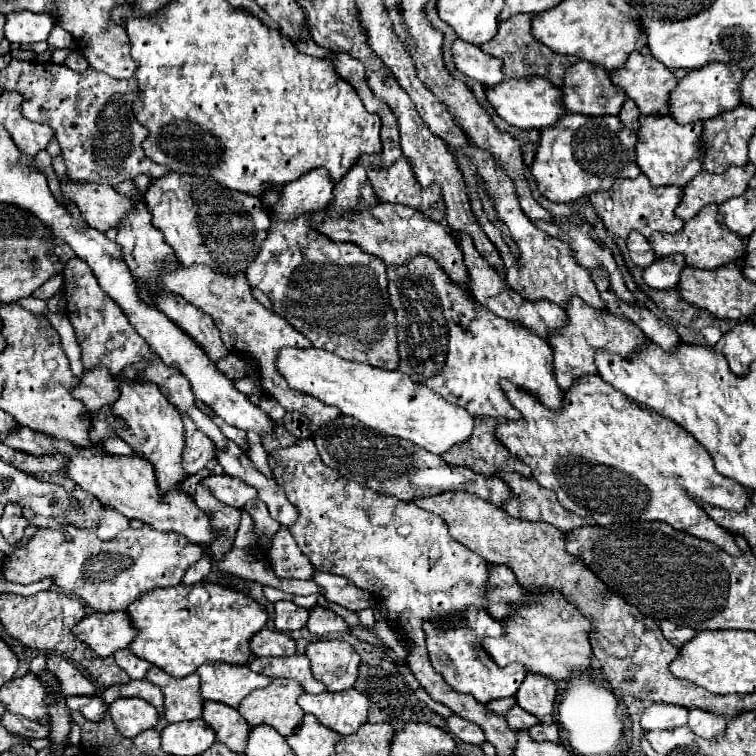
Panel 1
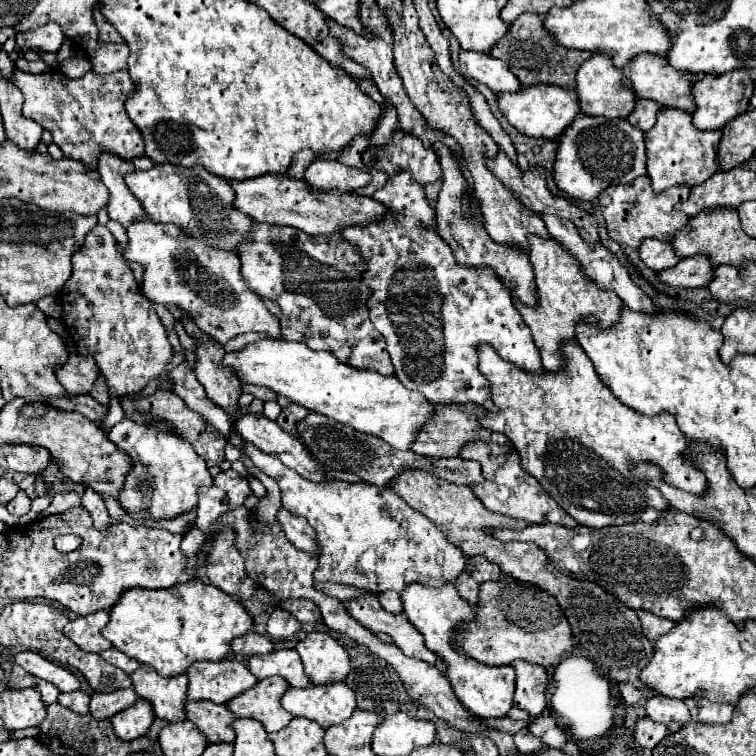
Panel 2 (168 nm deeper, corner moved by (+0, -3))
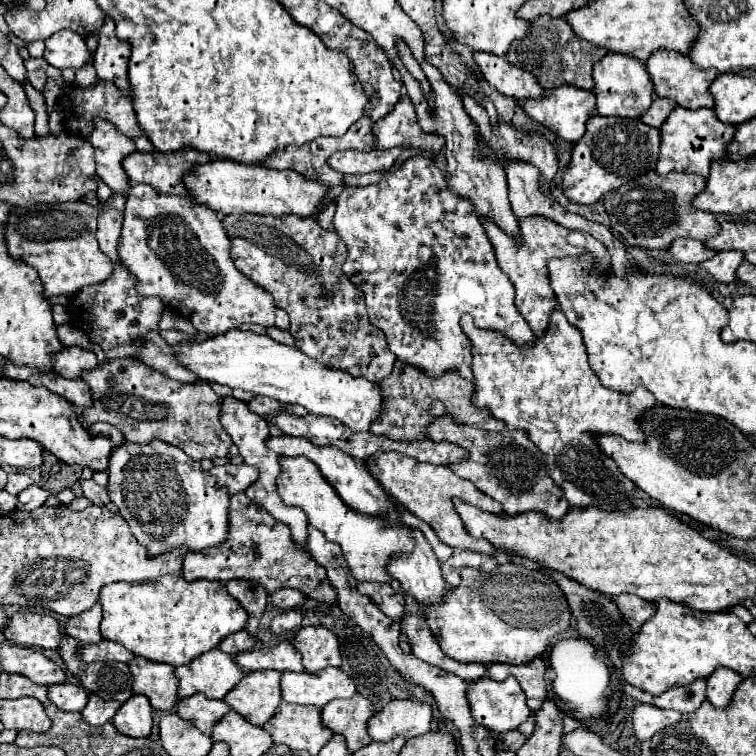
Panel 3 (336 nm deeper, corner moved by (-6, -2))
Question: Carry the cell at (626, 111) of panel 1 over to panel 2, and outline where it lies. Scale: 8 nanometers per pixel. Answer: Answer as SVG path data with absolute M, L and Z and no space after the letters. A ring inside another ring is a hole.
M638 99L638 103L636 103L632 115L628 117L628 121L634 127L638 127L638 129L642 129L646 133L646 131L650 131L654 127L658 111L660 111L660 105L658 103L648 101L648 99Z

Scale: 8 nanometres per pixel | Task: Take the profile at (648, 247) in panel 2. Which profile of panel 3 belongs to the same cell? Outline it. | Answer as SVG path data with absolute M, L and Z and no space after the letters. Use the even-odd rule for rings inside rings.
M678 238L672 242L672 246L668 248L668 254L676 260L676 262L704 262L708 258L712 258L716 252L714 250L706 250L702 242L694 242L694 240L686 240L686 238Z

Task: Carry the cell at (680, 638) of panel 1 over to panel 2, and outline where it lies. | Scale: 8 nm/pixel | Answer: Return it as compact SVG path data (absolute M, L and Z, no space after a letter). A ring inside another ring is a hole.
M638 611L638 619L640 619L640 623L642 623L642 633L644 633L650 641L654 641L656 637L664 635L666 631L670 631L670 629L674 627L674 621L664 619L664 617L658 617L658 615L650 613L650 611Z

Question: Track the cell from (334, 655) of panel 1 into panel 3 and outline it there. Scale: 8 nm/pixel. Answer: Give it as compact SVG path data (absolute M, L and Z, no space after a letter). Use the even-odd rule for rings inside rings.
M322 626L302 628L294 638L294 646L302 654L308 672L320 672L328 666L340 668L342 664L342 646L336 634Z

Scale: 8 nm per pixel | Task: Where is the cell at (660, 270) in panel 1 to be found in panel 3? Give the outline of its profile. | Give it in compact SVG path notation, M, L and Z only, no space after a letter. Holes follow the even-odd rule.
M718 252L714 258L698 264L700 268L704 268L716 282L734 282L736 278L736 268L742 262L742 254L738 252Z

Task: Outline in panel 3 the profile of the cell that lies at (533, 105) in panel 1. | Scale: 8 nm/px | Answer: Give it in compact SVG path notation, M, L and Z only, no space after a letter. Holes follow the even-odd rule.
M560 86L554 90L546 90L542 98L534 98L534 100L524 100L520 102L522 110L538 124L546 126L548 130L552 130L554 134L558 134L560 138L568 140L568 142L578 142L584 136L584 128L586 128L586 120L596 112L596 98L592 92L580 90L576 86Z

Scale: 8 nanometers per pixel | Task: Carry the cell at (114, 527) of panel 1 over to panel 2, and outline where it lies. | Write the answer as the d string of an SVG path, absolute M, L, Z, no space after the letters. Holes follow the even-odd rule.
M90 487L82 495L82 505L92 515L98 529L104 529L106 525L110 525L110 515L104 507L104 501L100 499L100 495L96 495L96 491L90 491Z

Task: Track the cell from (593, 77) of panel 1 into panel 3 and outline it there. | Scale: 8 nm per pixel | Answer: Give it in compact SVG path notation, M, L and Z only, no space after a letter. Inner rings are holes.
M608 52L600 62L594 64L594 96L596 110L600 116L622 116L622 118L640 118L652 104L654 88L646 66L636 58L626 58L624 54Z

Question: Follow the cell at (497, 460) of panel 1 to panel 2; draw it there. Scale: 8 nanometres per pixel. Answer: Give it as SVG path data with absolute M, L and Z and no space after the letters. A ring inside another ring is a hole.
M432 403L436 407L436 415L432 415L432 423L426 423L420 429L420 435L416 437L416 443L412 443L412 451L418 455L430 455L430 457L458 457L460 449L470 443L470 441L486 441L486 443L510 443L504 435L494 433L494 431L486 431L484 427L480 427L478 423L478 407L474 403L448 403L448 405L440 405L440 403Z

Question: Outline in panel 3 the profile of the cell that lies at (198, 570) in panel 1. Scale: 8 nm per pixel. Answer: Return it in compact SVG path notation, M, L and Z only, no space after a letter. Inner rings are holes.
M248 464L214 466L212 474L218 476L220 484L226 486L230 496L234 496L236 492L244 492L250 484L254 484L258 480L258 470L254 470L254 466L248 466Z

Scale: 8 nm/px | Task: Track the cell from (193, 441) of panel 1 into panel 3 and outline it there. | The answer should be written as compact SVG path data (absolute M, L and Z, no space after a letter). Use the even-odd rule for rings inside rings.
M128 358L104 362L90 374L82 374L82 380L86 380L94 394L94 406L82 412L88 426L98 420L108 422L130 442L150 442L158 438L182 448L198 462L224 458L232 446L230 436L218 422L220 396L206 382L198 382L198 386L174 382L144 362L130 362Z

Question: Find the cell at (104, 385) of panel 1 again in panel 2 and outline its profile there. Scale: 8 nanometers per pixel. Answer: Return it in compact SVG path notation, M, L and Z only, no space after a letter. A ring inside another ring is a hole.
M72 353L68 357L68 361L64 365L60 365L60 371L58 371L60 385L70 395L90 393L96 377L98 377L98 367L96 367L94 359L88 359L78 353Z

